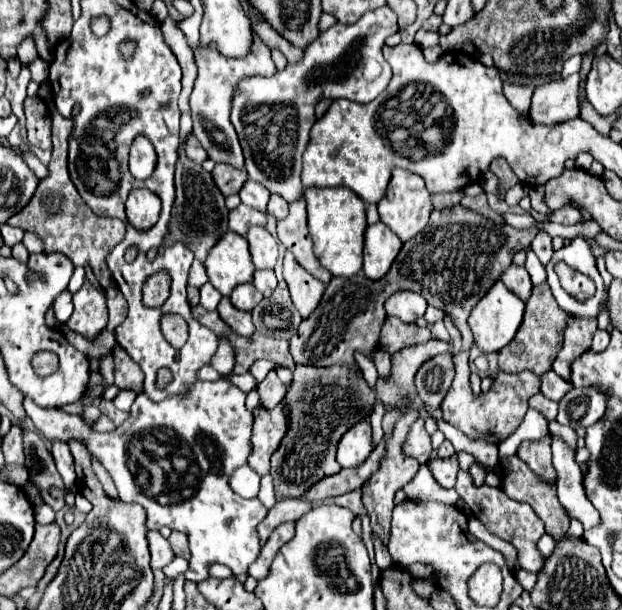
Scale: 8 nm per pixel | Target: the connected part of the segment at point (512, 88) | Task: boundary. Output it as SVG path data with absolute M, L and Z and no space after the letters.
M504 82L504 96L520 114L524 114L524 116L529 114L532 96L530 84L508 84L508 82Z

